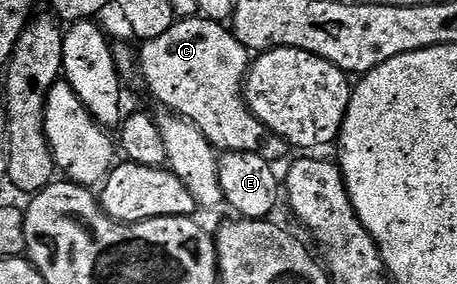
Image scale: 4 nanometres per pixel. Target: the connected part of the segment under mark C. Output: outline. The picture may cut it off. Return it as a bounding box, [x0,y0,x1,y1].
[137,16,289,164]

